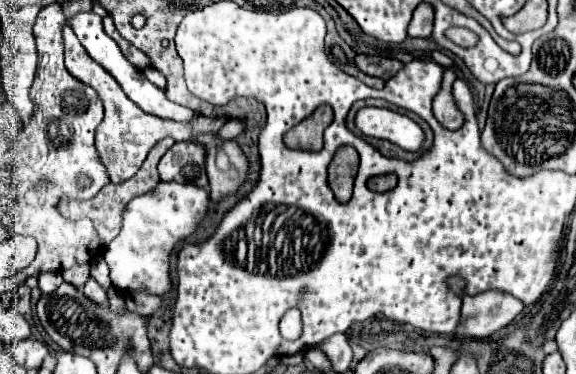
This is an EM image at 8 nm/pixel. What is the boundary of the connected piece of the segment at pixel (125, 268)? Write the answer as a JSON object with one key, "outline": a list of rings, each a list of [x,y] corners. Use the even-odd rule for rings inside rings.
{"outline":[[[159,182],[155,190],[133,198],[123,210],[121,232],[103,254],[111,270],[113,286],[123,294],[143,290],[163,296],[169,292],[169,254],[179,240],[193,234],[207,208],[209,194],[205,188],[179,182]]]}

